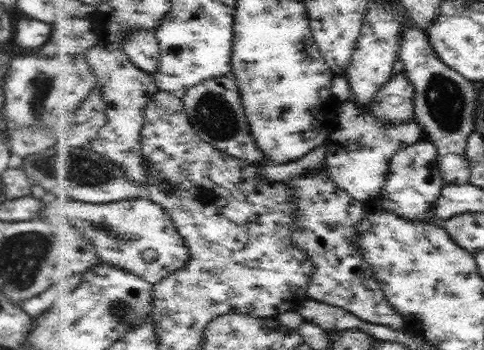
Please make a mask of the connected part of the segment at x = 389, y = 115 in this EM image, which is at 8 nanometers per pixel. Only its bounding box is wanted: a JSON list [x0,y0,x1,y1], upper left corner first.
[371,74,416,124]

